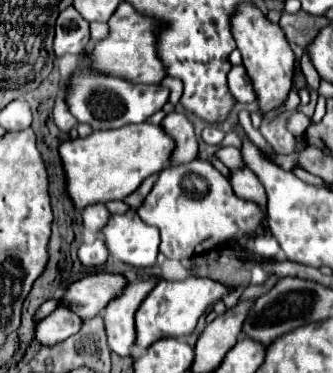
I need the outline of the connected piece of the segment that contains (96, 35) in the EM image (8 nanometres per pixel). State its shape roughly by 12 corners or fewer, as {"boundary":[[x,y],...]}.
{"boundary":[[96,21],[90,23],[92,41],[86,51],[94,47],[94,43],[108,33],[106,25]]}

